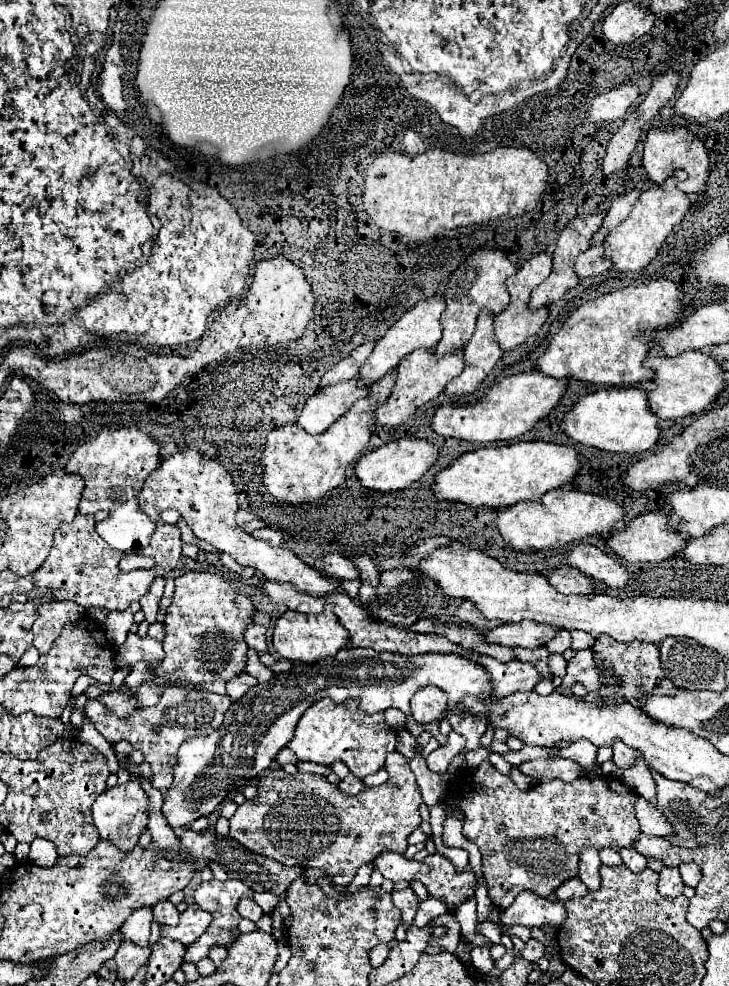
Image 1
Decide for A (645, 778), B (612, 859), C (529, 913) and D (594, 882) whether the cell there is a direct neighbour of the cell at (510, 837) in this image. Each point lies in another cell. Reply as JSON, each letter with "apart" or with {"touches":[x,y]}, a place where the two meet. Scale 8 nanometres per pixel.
{"A":{"touches":[630,788]},"B":{"touches":[610,848]},"C":{"touches":[521,892]},"D":{"touches":[580,853]}}

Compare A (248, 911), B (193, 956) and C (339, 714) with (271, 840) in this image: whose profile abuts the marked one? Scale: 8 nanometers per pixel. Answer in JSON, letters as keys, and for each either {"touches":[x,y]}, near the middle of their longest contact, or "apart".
{"A":"apart","B":"apart","C":{"touches":[385,757]}}

